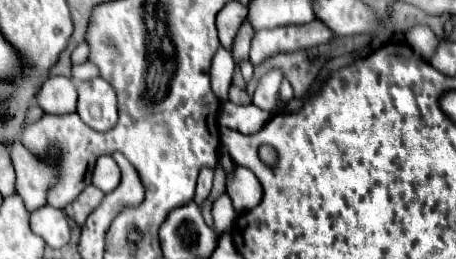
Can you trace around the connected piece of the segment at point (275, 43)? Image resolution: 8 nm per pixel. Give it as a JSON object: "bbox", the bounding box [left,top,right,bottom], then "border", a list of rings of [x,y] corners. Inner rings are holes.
{"bbox":[249,21,333,67],"border":[[[311,21],[307,25],[287,25],[281,29],[263,29],[253,37],[249,59],[253,67],[257,67],[259,63],[263,63],[273,55],[309,49],[313,45],[329,41],[331,37],[333,33],[321,21]]]}

